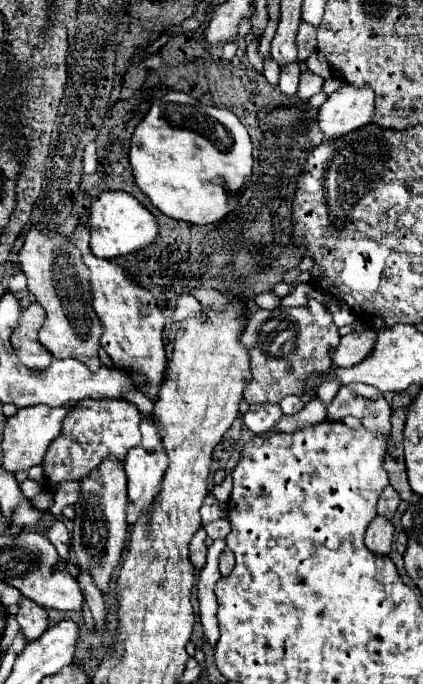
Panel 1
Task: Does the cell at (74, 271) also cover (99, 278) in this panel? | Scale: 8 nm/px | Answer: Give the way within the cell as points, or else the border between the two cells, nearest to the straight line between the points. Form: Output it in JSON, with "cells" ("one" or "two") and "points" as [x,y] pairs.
{"cells":"two","points":[[67,237],[67,240],[70,240],[81,251],[83,264],[86,265],[87,270],[90,272],[90,291],[93,297],[92,307],[98,318]]}

